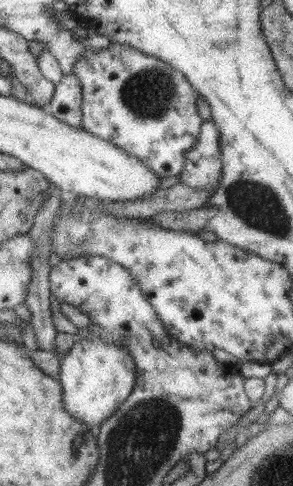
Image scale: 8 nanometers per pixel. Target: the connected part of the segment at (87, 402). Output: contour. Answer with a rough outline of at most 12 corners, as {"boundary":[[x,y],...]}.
{"boundary":[[75,339],[60,357],[64,411],[97,432],[132,392],[122,343]]}

